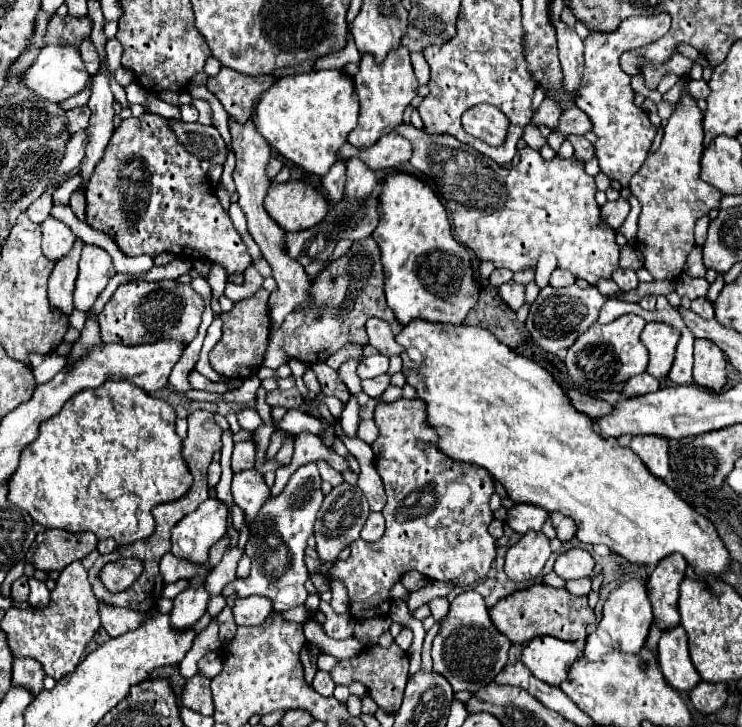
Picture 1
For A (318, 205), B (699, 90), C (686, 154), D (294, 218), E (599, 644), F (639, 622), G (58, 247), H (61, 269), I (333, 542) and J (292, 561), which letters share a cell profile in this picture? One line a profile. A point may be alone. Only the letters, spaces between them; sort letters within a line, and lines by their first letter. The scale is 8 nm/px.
A D
B
C
E F
G
H
I
J

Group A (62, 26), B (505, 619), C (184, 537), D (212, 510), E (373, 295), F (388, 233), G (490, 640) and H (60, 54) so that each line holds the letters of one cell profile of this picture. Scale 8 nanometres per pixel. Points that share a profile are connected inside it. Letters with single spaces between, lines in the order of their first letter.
A
B
C D
E
F
G
H

